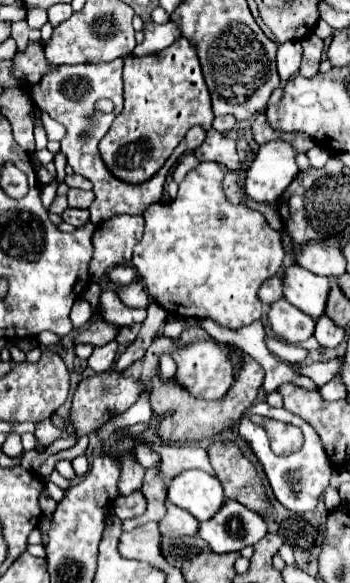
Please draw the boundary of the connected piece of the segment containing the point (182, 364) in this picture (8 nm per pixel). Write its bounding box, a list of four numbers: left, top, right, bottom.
[173,342,233,400]

